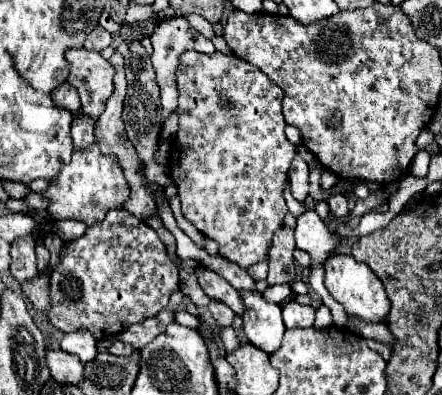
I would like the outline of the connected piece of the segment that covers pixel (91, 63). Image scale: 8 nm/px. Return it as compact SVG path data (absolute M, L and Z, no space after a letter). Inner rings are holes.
M70 48L64 58L70 62L66 82L72 84L80 94L80 112L92 120L98 120L98 116L104 112L108 96L114 90L112 64L86 48Z

